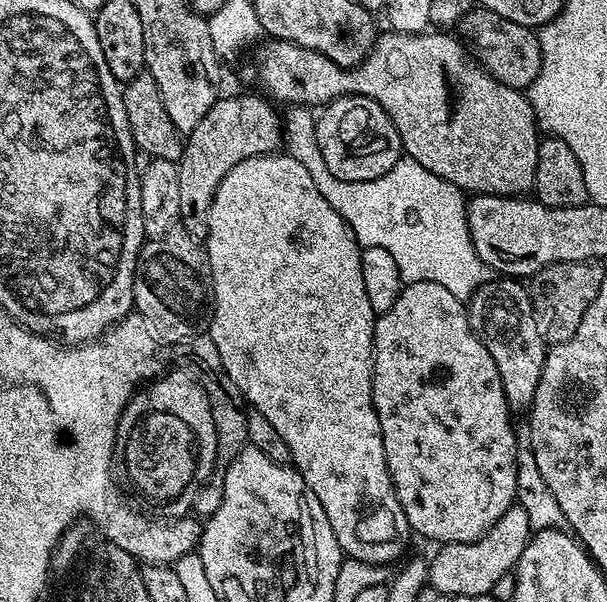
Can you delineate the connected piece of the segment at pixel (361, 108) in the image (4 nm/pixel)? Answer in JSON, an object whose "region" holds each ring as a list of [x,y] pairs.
{"region":[[[341,96],[320,109],[315,120],[315,139],[323,154],[323,162],[331,174],[340,180],[374,180],[391,170],[397,160],[402,159],[403,149],[397,128],[387,123],[385,111],[366,96]]]}

